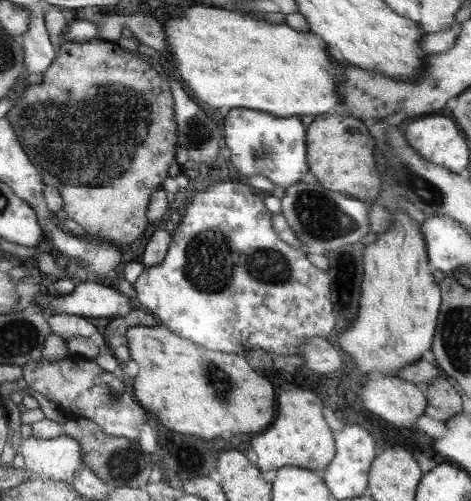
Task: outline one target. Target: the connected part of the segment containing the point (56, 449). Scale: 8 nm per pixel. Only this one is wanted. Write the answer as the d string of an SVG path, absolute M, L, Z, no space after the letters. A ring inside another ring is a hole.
M63 433L56 442L30 436L19 445L25 469L56 482L69 481L83 466L80 446L78 440Z

